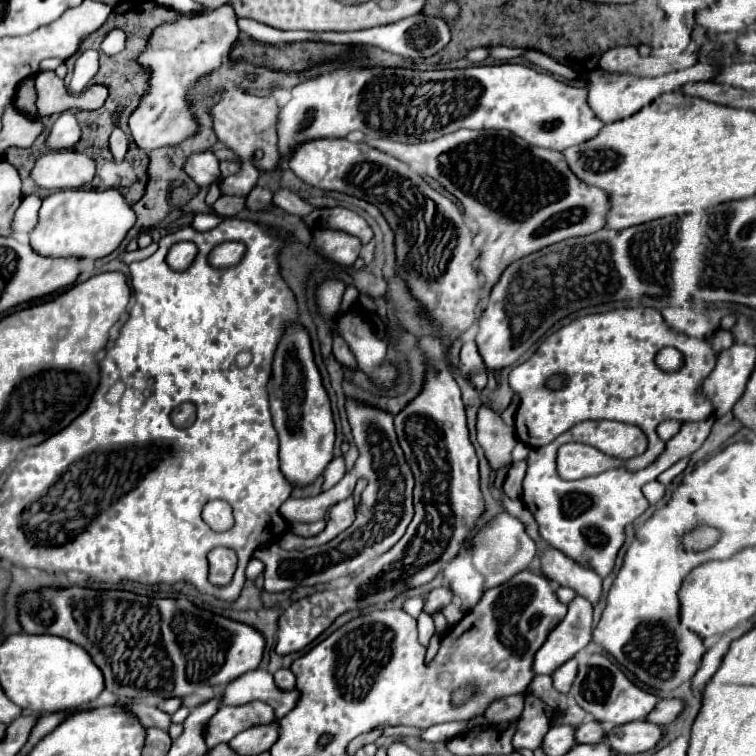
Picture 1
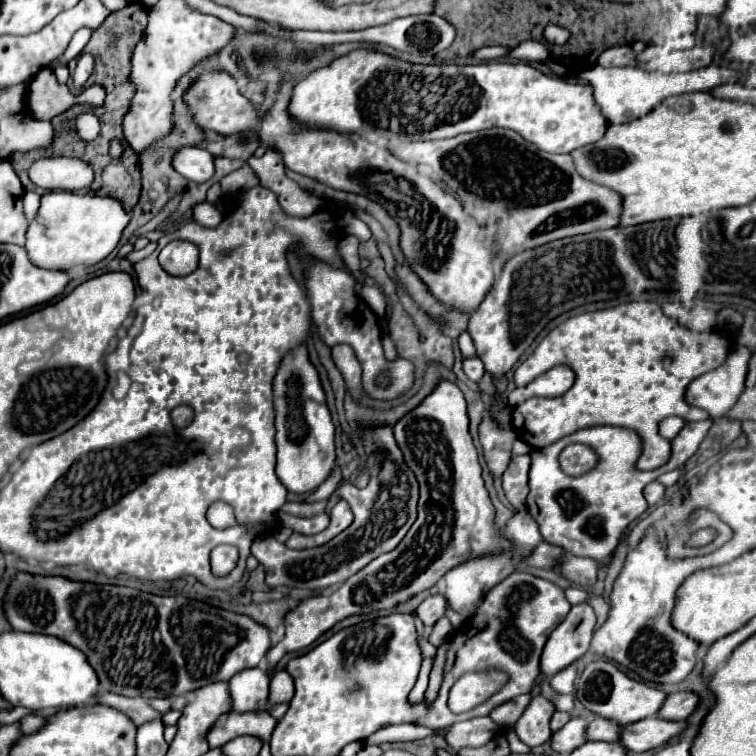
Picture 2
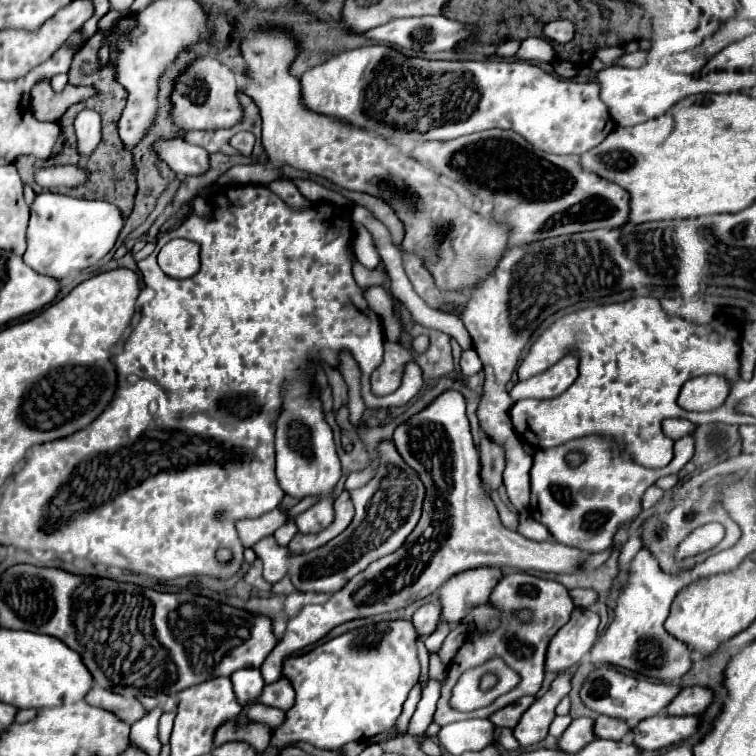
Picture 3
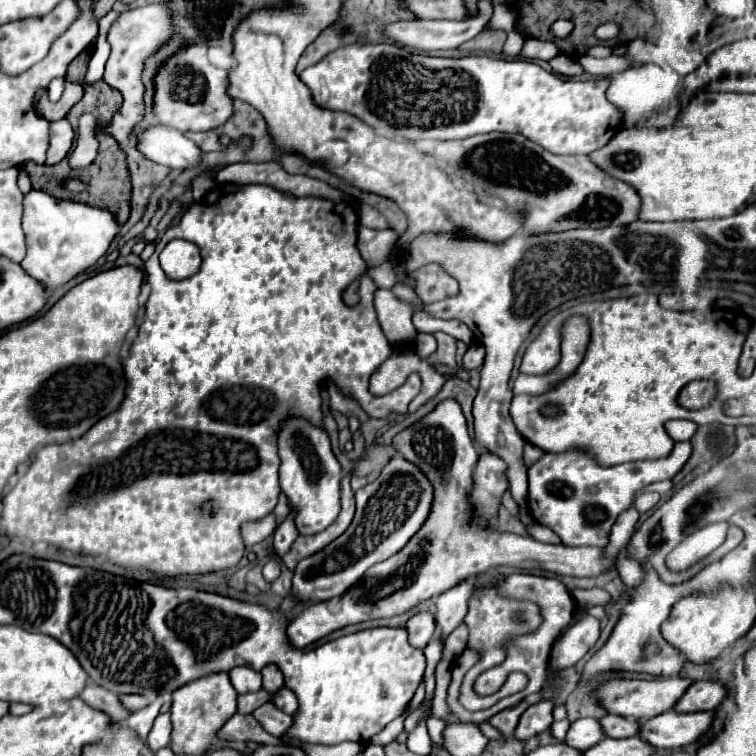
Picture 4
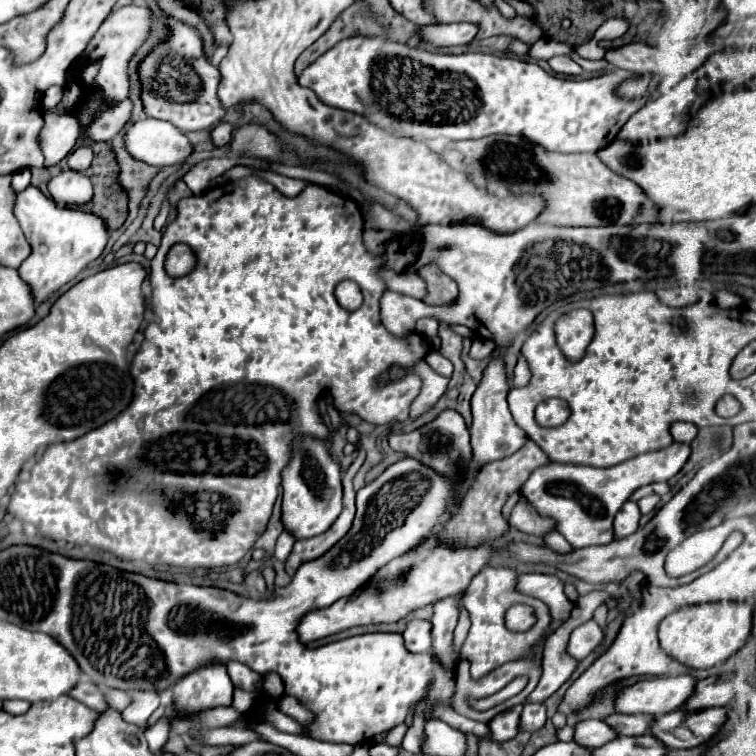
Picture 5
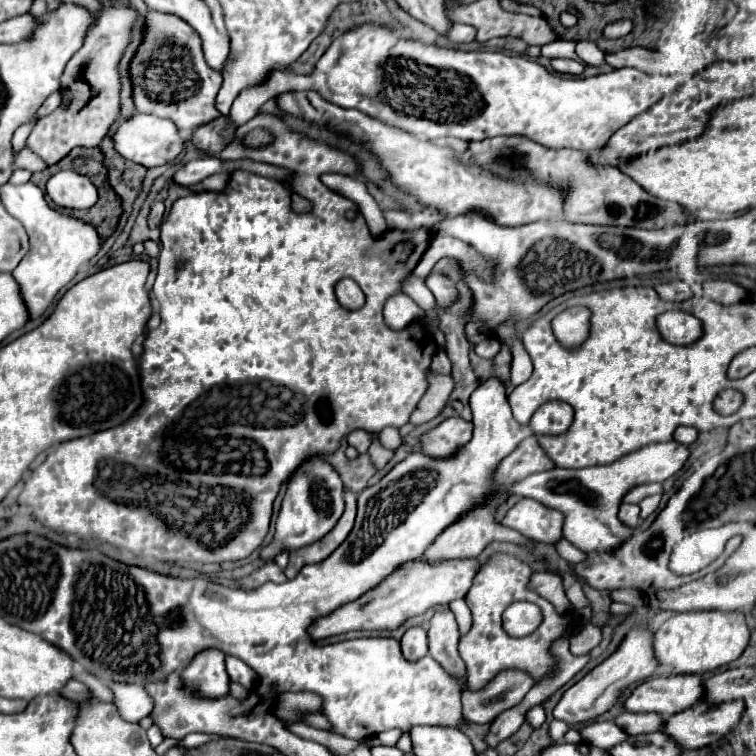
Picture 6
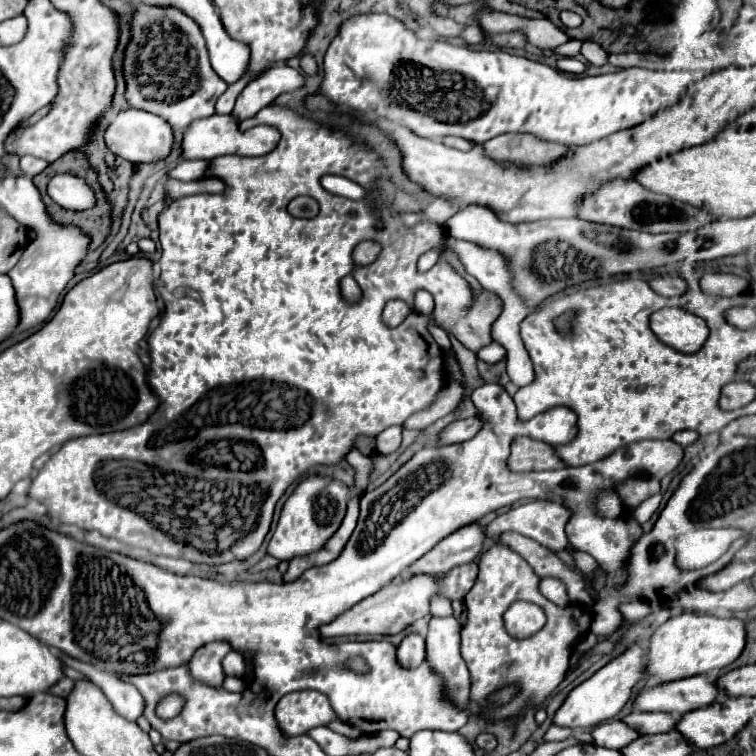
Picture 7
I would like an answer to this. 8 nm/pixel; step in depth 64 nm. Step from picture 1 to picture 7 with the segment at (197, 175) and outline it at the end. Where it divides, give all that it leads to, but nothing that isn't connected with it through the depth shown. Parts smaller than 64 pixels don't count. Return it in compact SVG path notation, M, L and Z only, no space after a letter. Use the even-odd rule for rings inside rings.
M128 106L122 112L118 112L116 118L106 126L104 142L106 142L110 152L130 160L132 164L156 162L156 160L160 160L160 158L170 154L170 148L172 148L172 128L160 116Z

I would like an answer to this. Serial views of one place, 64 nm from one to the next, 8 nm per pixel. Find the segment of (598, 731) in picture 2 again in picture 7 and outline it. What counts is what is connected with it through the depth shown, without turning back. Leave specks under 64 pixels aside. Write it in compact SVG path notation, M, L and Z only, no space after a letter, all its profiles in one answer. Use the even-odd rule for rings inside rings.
M632 712L624 718L624 722L632 728L638 728L640 734L662 734L674 730L678 716L664 712Z

